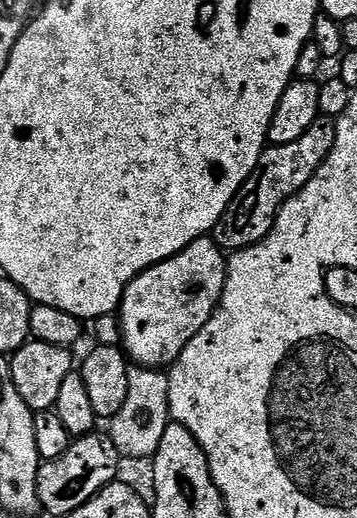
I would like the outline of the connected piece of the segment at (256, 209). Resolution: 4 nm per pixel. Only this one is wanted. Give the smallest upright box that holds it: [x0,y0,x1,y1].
[212,117,336,252]

